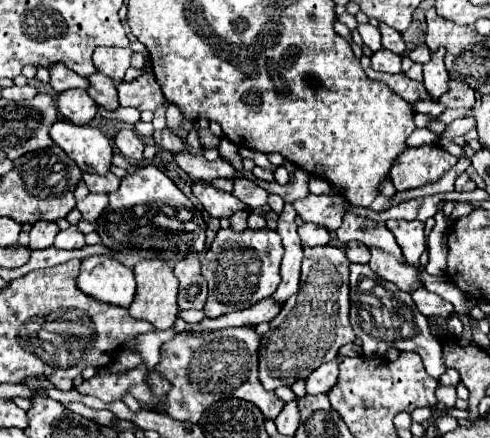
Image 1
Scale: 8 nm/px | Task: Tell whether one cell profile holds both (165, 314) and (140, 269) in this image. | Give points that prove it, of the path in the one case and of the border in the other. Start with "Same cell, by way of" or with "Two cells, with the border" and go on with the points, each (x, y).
Same cell, by way of (161, 290)

